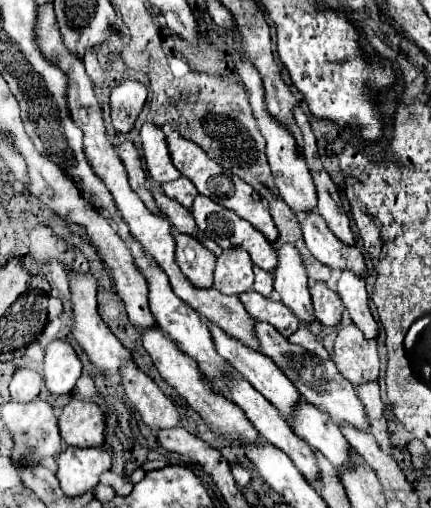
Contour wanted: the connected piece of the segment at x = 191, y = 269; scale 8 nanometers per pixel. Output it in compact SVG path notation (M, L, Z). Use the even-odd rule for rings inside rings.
M176 234L174 240L176 240L176 262L182 274L196 288L210 288L216 262L214 254L188 234Z

